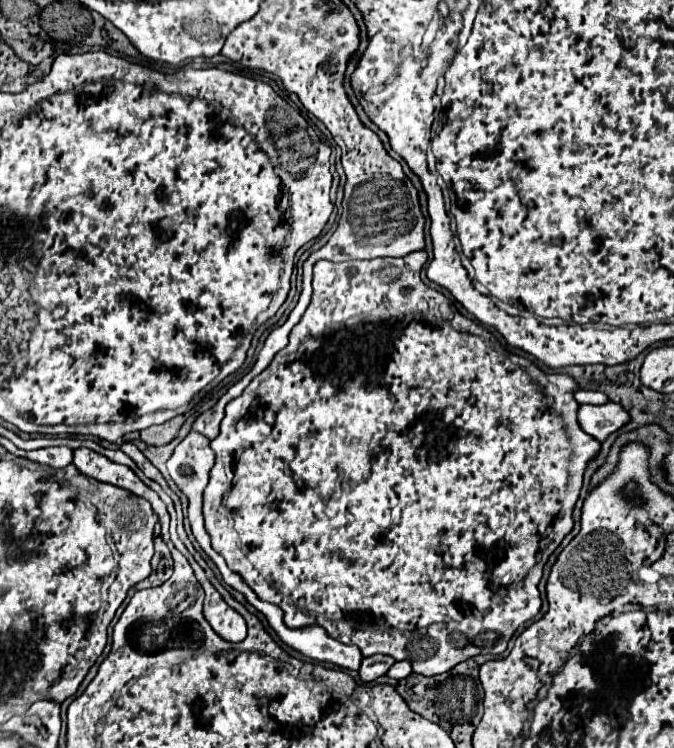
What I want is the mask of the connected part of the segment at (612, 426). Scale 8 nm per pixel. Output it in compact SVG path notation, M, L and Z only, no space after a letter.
M608 402L604 406L580 406L578 410L580 426L586 434L604 442L612 432L620 430L630 422L630 414L616 402Z

